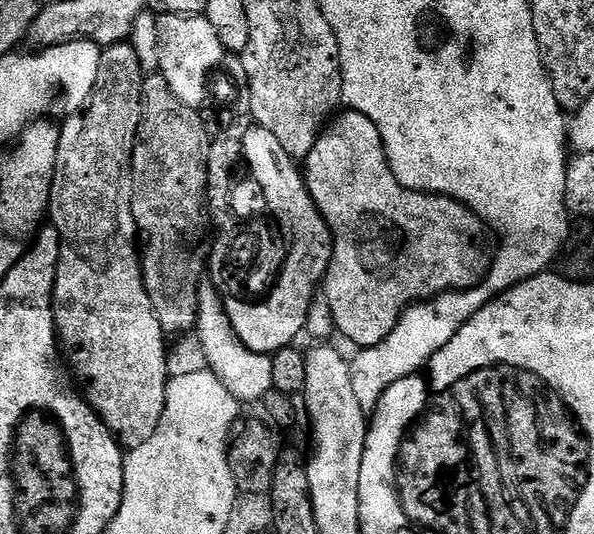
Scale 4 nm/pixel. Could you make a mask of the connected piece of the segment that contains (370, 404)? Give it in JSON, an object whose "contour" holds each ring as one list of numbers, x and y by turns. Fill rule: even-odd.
{"contour":[[483,282,460,292,444,292,429,302,407,308,384,342,361,349,357,353,359,356,349,361,352,388,356,390,356,398,366,413,373,413,379,400,397,380,421,373,430,359,441,348,448,346,448,342,452,342,460,326,468,323,488,302,487,297,491,295,488,285]]}

